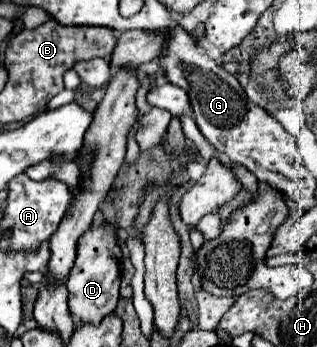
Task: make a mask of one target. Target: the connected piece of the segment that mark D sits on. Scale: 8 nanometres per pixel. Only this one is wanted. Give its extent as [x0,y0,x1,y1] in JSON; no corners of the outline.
[67,226,121,324]

